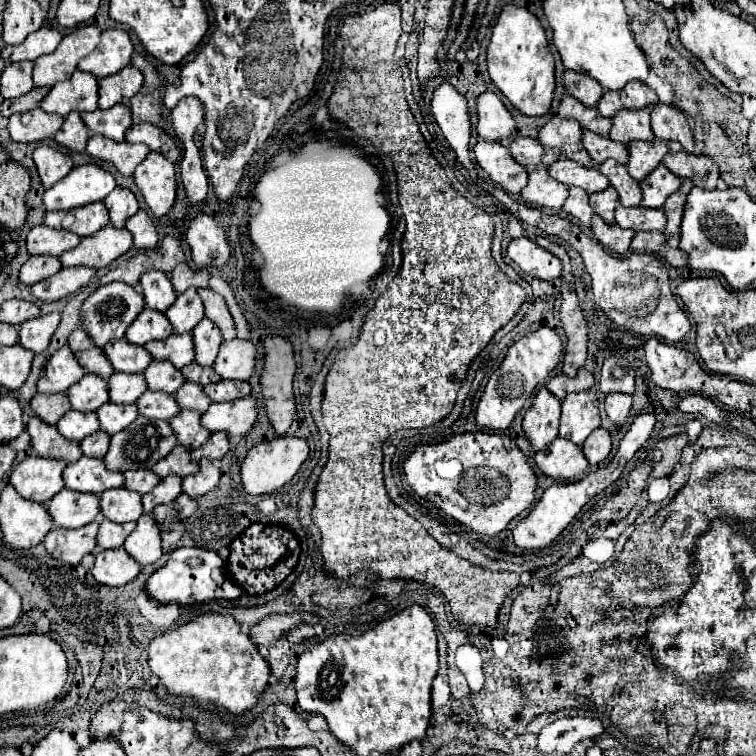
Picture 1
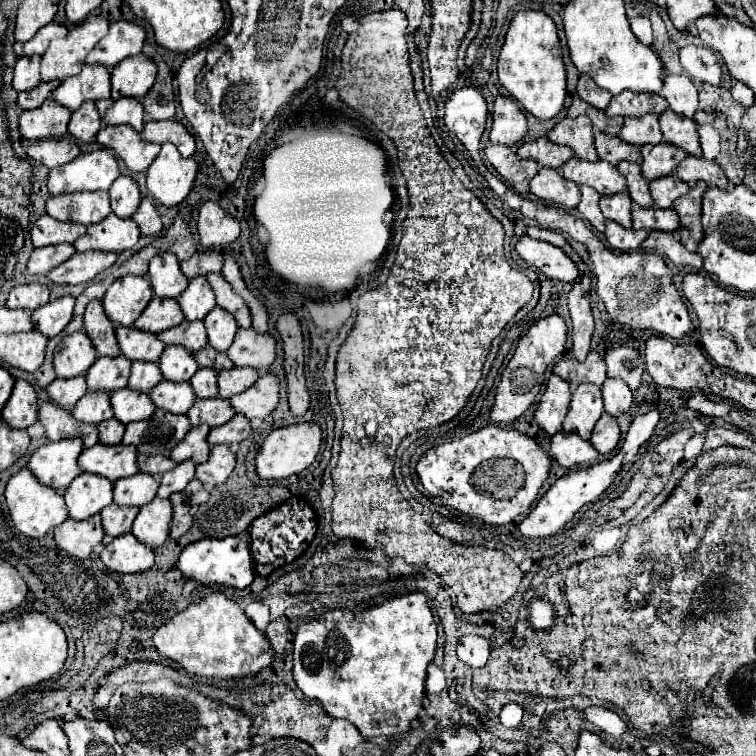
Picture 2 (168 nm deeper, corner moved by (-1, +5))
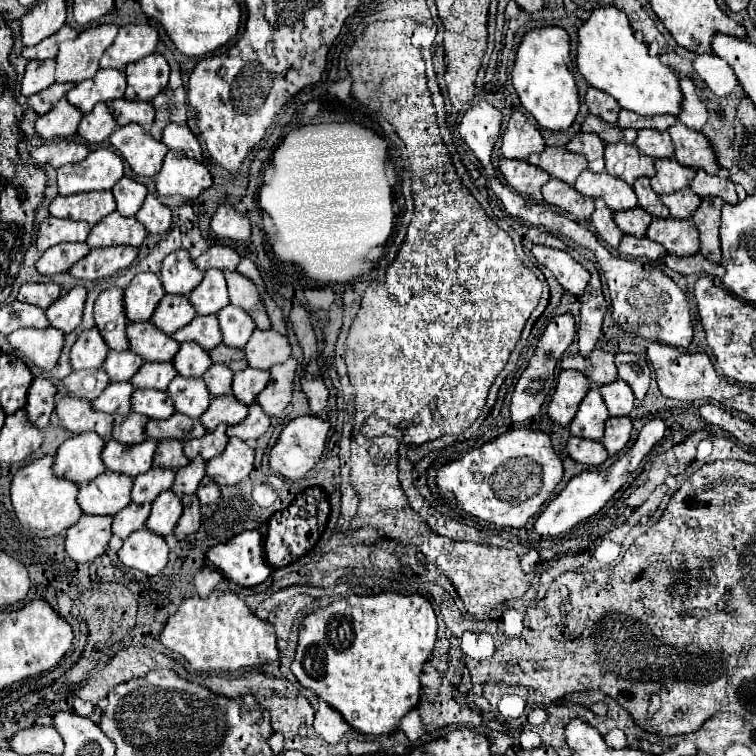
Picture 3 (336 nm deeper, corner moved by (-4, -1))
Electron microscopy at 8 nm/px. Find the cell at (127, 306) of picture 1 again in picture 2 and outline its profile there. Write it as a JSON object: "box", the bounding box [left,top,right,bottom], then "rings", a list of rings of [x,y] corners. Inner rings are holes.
{"box":[101,274,153,326],"rings":[[[127,274],[111,284],[101,304],[115,326],[131,326],[153,298],[151,284],[143,276]]]}

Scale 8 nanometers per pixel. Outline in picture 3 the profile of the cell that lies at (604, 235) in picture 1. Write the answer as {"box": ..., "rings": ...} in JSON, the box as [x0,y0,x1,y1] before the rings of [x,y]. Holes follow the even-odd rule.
{"box":[618,236,666,260],"rings":[[[622,236],[622,242],[618,246],[618,250],[624,256],[630,258],[648,258],[648,260],[662,260],[662,256],[666,256],[666,250],[662,248],[662,244],[650,240],[650,238],[636,238],[636,236]]]}

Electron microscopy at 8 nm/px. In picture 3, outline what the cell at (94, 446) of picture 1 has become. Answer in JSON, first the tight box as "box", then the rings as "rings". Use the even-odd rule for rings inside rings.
{"box":[114,412,148,444],"rings":[[[132,412],[130,416],[114,416],[114,438],[122,444],[138,444],[146,440],[146,432],[142,432],[142,428],[146,428],[148,424],[148,416],[142,416],[138,412]]]}

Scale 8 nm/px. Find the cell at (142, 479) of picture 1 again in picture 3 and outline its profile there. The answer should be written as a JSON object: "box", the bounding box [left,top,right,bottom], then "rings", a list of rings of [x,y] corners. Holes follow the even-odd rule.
{"box":[154,440,190,470],"rings":[[[162,440],[162,444],[158,444],[158,450],[154,454],[154,466],[178,470],[188,462],[190,460],[186,458],[184,444],[180,440]]]}

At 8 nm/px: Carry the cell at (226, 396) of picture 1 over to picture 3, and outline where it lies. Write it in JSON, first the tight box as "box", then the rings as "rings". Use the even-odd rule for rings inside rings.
{"box":[232,368,270,404],"rings":[[[246,368],[234,374],[234,384],[232,384],[232,394],[238,396],[238,400],[242,404],[252,404],[258,396],[258,392],[262,392],[266,388],[266,384],[270,382],[270,372],[262,372],[256,368]]]}

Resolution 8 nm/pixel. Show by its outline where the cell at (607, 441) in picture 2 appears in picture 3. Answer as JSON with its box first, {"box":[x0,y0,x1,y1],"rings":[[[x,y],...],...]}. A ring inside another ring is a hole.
{"box":[604,416,632,454],"rings":[[[622,416],[622,418],[608,418],[606,420],[606,432],[604,432],[604,448],[612,454],[618,454],[630,440],[632,434],[632,420],[630,416]]]}

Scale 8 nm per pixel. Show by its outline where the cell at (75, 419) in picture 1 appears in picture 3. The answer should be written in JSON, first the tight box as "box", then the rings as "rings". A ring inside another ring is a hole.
{"box":[92,382,134,414],"rings":[[[110,382],[104,392],[92,402],[92,406],[100,412],[108,412],[108,414],[130,414],[130,396],[134,392],[134,386],[130,382],[126,384],[114,384]]]}

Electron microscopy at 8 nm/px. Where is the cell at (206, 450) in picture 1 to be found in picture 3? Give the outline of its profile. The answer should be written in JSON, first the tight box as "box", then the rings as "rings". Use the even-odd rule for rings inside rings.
{"box":[226,402,270,442],"rings":[[[252,402],[250,404],[250,414],[246,416],[246,420],[236,424],[236,426],[230,426],[226,430],[226,434],[228,436],[238,436],[246,442],[254,442],[268,430],[268,426],[270,426],[270,418],[266,416],[266,412],[262,412],[260,404]]]}

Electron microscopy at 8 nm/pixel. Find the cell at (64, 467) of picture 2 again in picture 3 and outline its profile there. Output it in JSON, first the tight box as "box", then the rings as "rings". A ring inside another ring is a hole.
{"box":[54,432,106,484],"rings":[[[82,432],[68,438],[56,452],[54,472],[72,482],[86,484],[106,472],[102,464],[104,440],[96,432]]]}

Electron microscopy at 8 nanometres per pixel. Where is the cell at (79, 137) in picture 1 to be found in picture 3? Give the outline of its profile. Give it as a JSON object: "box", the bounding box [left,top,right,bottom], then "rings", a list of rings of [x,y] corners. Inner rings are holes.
{"box":[78,104,116,144],"rings":[[[96,104],[94,110],[90,114],[86,114],[78,126],[78,134],[82,140],[96,144],[96,142],[104,142],[110,138],[110,134],[116,130],[116,120],[112,116],[112,112],[108,110],[108,106]]]}

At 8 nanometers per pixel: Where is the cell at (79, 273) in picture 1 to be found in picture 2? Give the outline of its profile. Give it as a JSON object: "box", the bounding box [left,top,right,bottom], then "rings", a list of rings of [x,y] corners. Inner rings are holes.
{"box":[47,252,117,284],"rings":[[[75,252],[67,262],[47,272],[47,278],[53,284],[81,284],[95,278],[115,260],[117,254],[113,252]]]}

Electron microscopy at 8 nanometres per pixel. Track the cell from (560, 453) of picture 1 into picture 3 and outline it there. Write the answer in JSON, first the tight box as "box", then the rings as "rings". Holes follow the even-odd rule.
{"box":[566,436,610,466],"rings":[[[574,436],[568,440],[566,450],[572,460],[580,464],[588,464],[588,466],[600,466],[610,456],[600,442],[586,440],[586,438],[574,438]]]}

